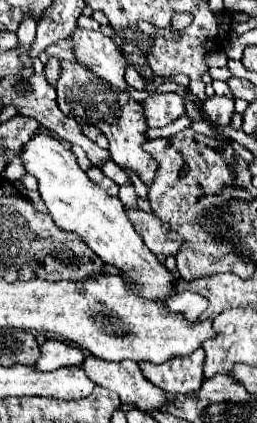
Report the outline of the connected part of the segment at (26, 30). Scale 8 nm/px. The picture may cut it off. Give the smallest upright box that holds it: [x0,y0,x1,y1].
[17,16,35,50]

